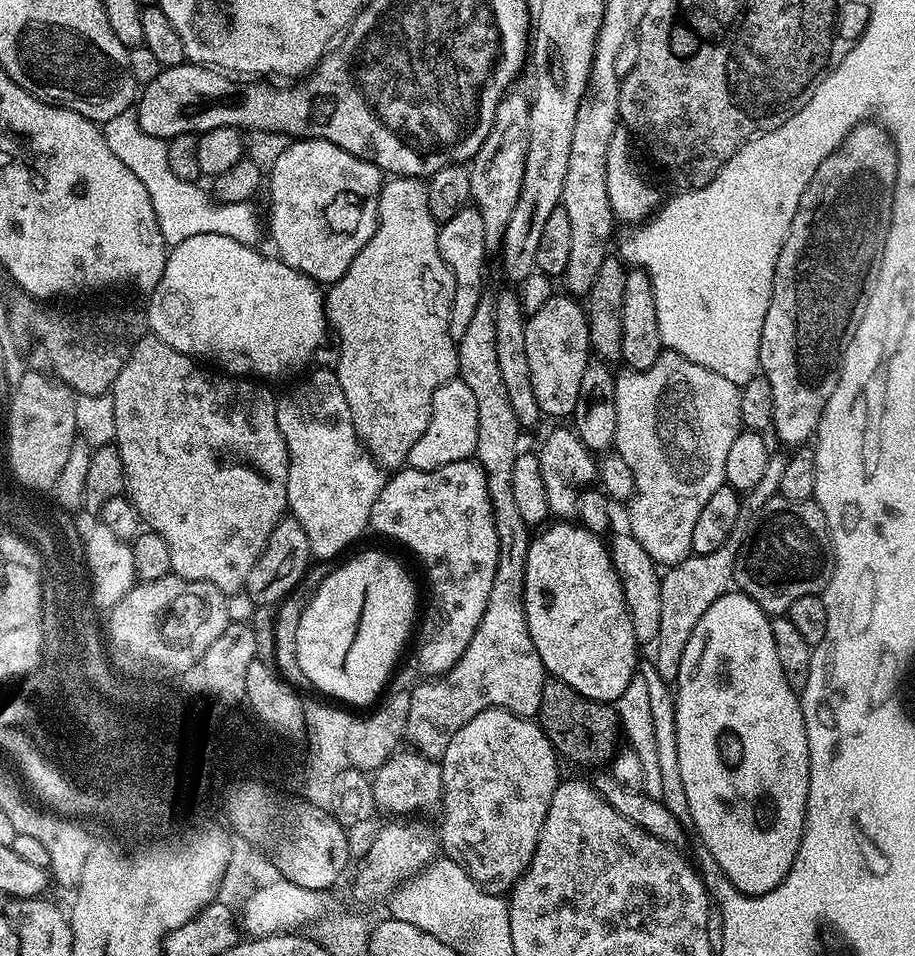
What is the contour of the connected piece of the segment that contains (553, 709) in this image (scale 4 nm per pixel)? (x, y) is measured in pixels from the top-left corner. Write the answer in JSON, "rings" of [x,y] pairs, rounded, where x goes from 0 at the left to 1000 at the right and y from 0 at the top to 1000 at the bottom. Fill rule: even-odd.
{"rings":[[[607,709],[596,710],[592,718],[588,756],[609,788],[630,799],[663,800],[675,786],[673,777],[680,774],[678,753],[668,735],[640,730]]]}

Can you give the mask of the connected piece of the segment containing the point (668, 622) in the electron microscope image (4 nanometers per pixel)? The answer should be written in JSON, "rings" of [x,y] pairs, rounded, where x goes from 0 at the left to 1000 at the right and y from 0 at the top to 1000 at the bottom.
{"rings":[[[807,533],[805,545],[802,546],[802,553],[799,554],[798,562],[793,563],[793,567],[789,569],[778,579],[774,581],[753,581],[750,585],[741,590],[733,591],[723,601],[720,613],[720,621],[722,622],[722,654],[715,671],[715,679],[713,689],[721,704],[721,709],[728,714],[738,714],[741,707],[741,700],[745,692],[745,684],[749,683],[750,673],[754,669],[754,665],[758,661],[758,656],[766,649],[772,638],[779,633],[785,624],[791,622],[802,607],[801,594],[804,591],[804,582],[809,578],[810,569],[814,565],[815,560],[820,559],[821,552],[825,551],[825,541],[817,540],[817,536]]]}

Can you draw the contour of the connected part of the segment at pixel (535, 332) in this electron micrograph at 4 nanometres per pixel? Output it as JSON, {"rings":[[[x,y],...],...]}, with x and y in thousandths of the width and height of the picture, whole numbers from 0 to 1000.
{"rings":[[[605,308],[588,324],[588,328],[576,332],[575,341],[575,379],[579,381],[579,400],[584,406],[584,416],[588,416],[588,425],[596,436],[624,436],[627,425],[632,421],[632,408],[636,401],[636,391],[645,376],[643,363],[643,331],[638,327],[637,317],[624,309]]]}

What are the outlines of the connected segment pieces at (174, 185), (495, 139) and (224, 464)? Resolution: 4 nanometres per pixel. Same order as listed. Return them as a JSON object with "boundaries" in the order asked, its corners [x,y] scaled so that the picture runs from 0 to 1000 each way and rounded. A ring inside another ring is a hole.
{"boundaries":[[[[141,115],[133,119],[125,119],[125,123],[113,127],[114,143],[120,149],[120,157],[160,195],[164,203],[164,211],[168,211],[168,228],[173,228],[173,241],[177,241],[180,255],[187,256],[192,251],[197,255],[197,247],[192,243],[212,243],[213,245],[243,245],[254,243],[254,249],[266,255],[283,256],[284,243],[286,247],[286,230],[280,227],[274,212],[248,213],[236,211],[234,217],[223,222],[223,207],[228,203],[217,191],[195,186],[190,178],[186,178],[186,169],[181,165],[183,150],[170,142],[160,140],[151,128],[148,116]],[[223,238],[227,238],[224,243]]],[[[565,94],[556,95],[542,112],[540,128],[527,153],[514,168],[513,199],[515,212],[527,224],[527,236],[531,241],[532,258],[545,260],[546,250],[551,247],[553,232],[557,232],[557,223],[570,197],[570,182],[575,167],[579,119],[577,118],[578,101]]],[[[165,349],[154,351],[152,358],[145,362],[140,378],[133,383],[129,395],[120,407],[125,423],[122,446],[126,452],[125,467],[130,470],[133,479],[139,518],[151,533],[154,545],[165,555],[177,559],[177,563],[181,563],[181,569],[186,571],[186,592],[189,599],[204,607],[230,609],[247,621],[257,621],[270,612],[273,596],[278,596],[278,588],[282,588],[286,575],[291,575],[291,567],[295,567],[295,559],[299,550],[304,550],[304,546],[309,544],[315,536],[315,518],[313,517],[315,472],[308,450],[304,450],[303,415],[299,410],[297,414],[296,408],[293,407],[296,405],[275,395],[255,395],[239,388],[226,389],[225,386],[217,385],[214,381],[217,380],[211,373],[181,362],[181,358],[177,358],[173,353]]]]}

